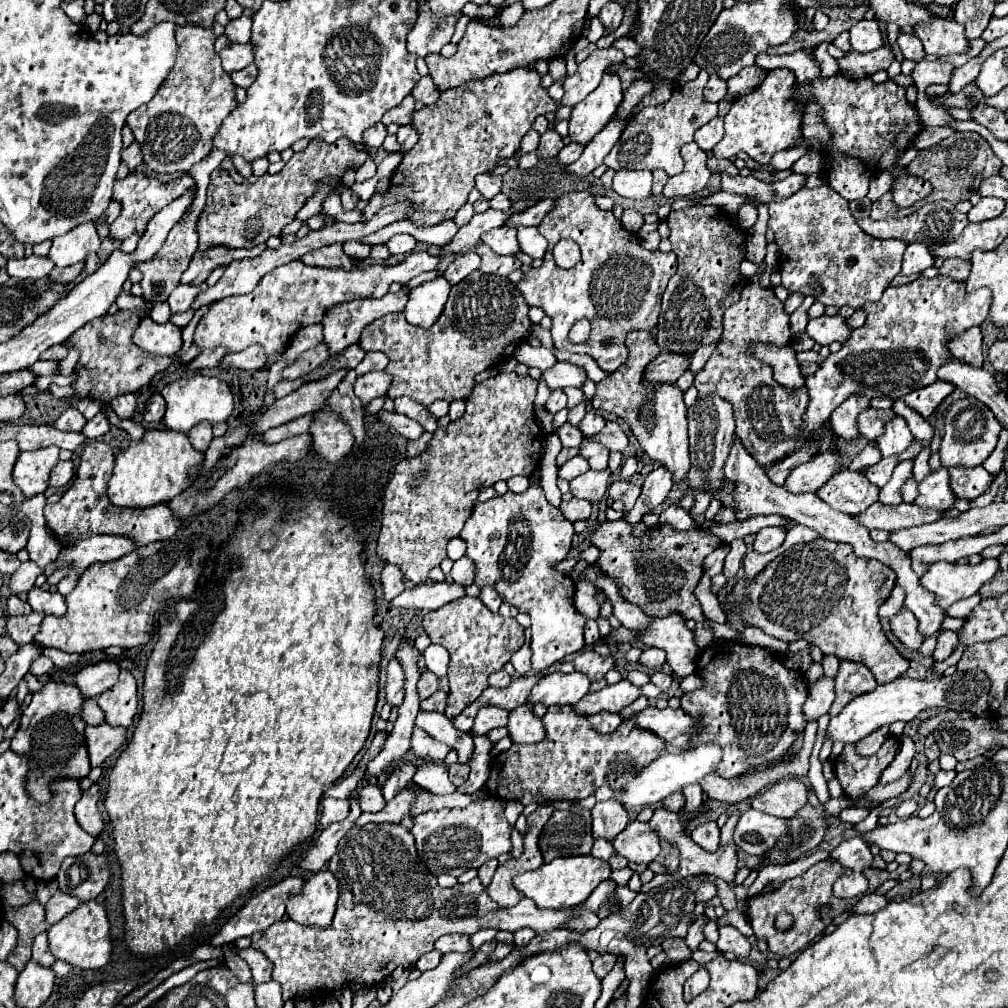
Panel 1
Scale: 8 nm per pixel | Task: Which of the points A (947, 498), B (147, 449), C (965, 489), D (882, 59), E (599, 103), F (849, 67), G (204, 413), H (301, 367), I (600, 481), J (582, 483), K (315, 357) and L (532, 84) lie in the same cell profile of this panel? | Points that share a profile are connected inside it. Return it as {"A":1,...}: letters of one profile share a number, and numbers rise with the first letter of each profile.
{"A":1,"B":2,"C":3,"D":4,"E":5,"F":4,"G":6,"H":7,"I":8,"J":8,"K":7,"L":9}

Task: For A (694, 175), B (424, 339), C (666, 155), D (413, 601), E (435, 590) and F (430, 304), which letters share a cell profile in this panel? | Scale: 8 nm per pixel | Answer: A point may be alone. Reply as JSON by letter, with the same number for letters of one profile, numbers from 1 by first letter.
{"A":1,"B":2,"C":3,"D":4,"E":4,"F":5}

